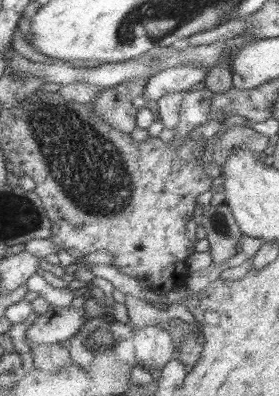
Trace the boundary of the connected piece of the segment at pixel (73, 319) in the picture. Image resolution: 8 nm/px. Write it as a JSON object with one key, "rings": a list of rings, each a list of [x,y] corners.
{"rings":[[[50,307],[49,313],[39,315],[35,323],[26,331],[29,343],[58,344],[77,335],[87,321],[82,308]]]}

